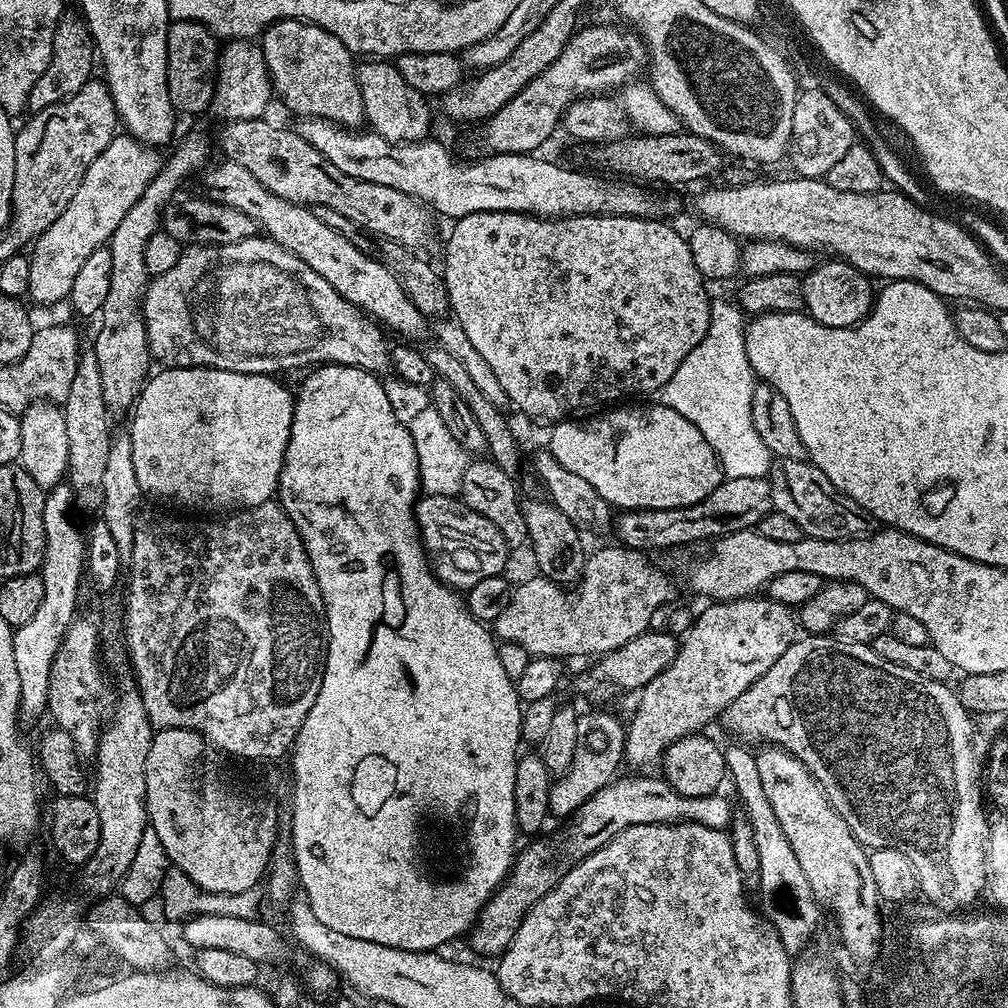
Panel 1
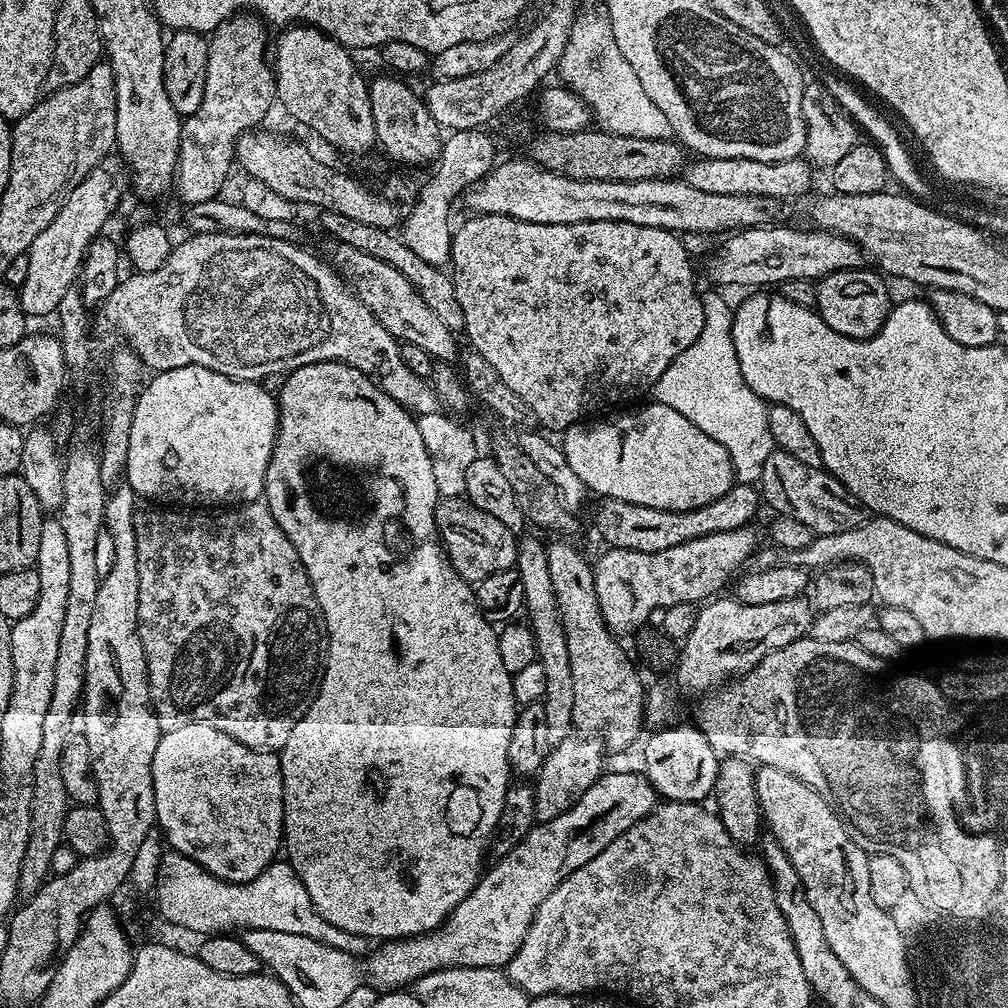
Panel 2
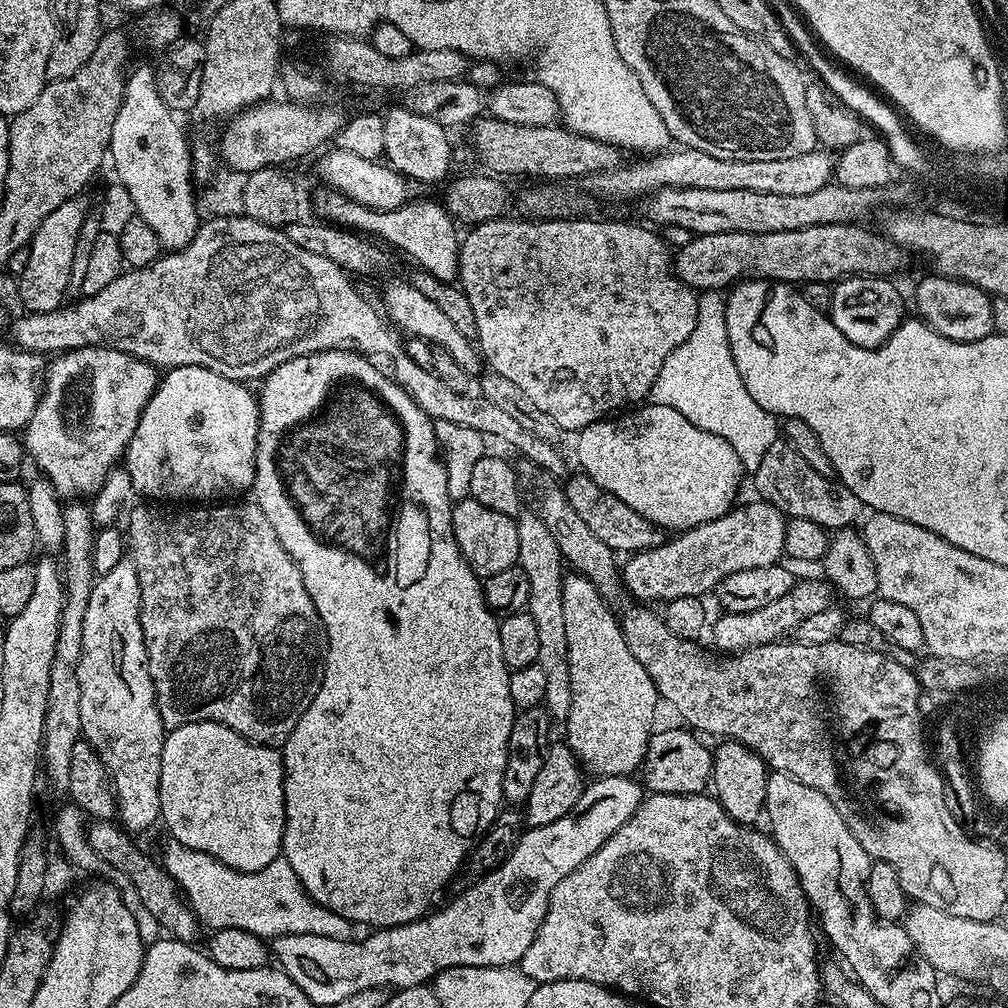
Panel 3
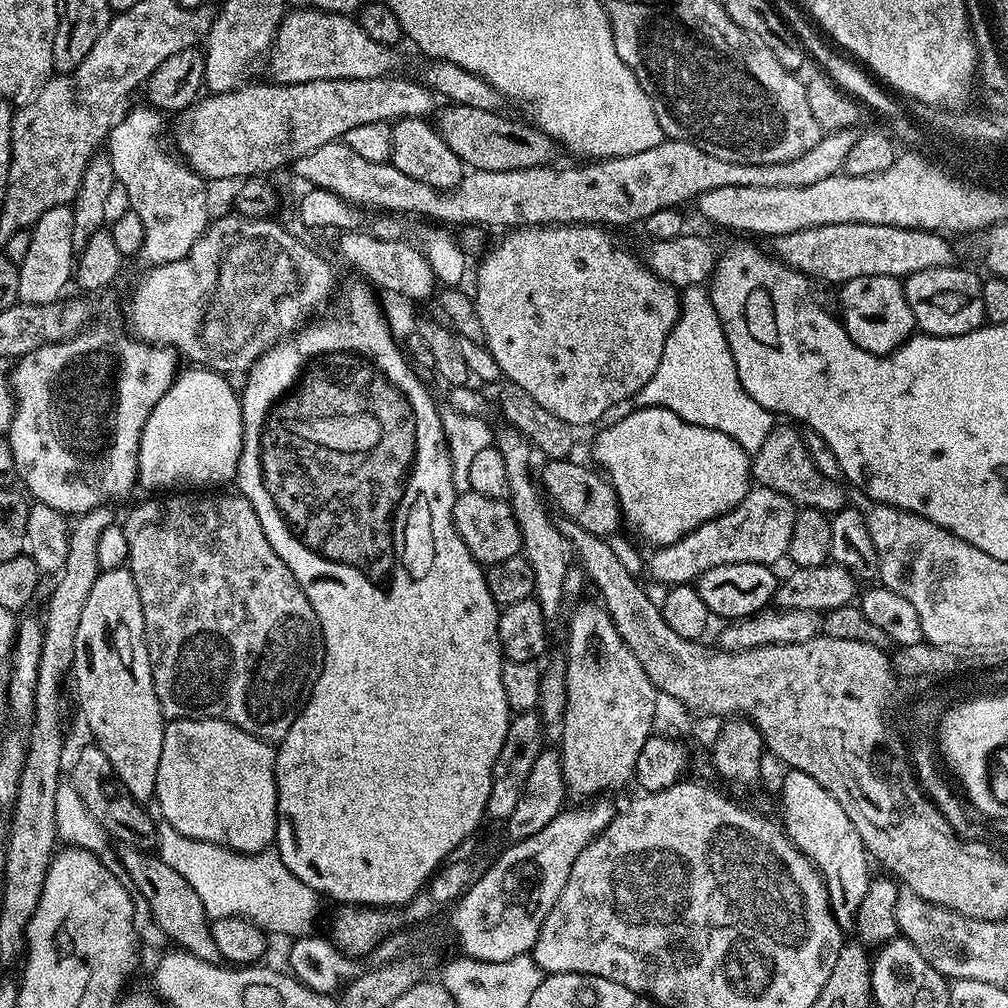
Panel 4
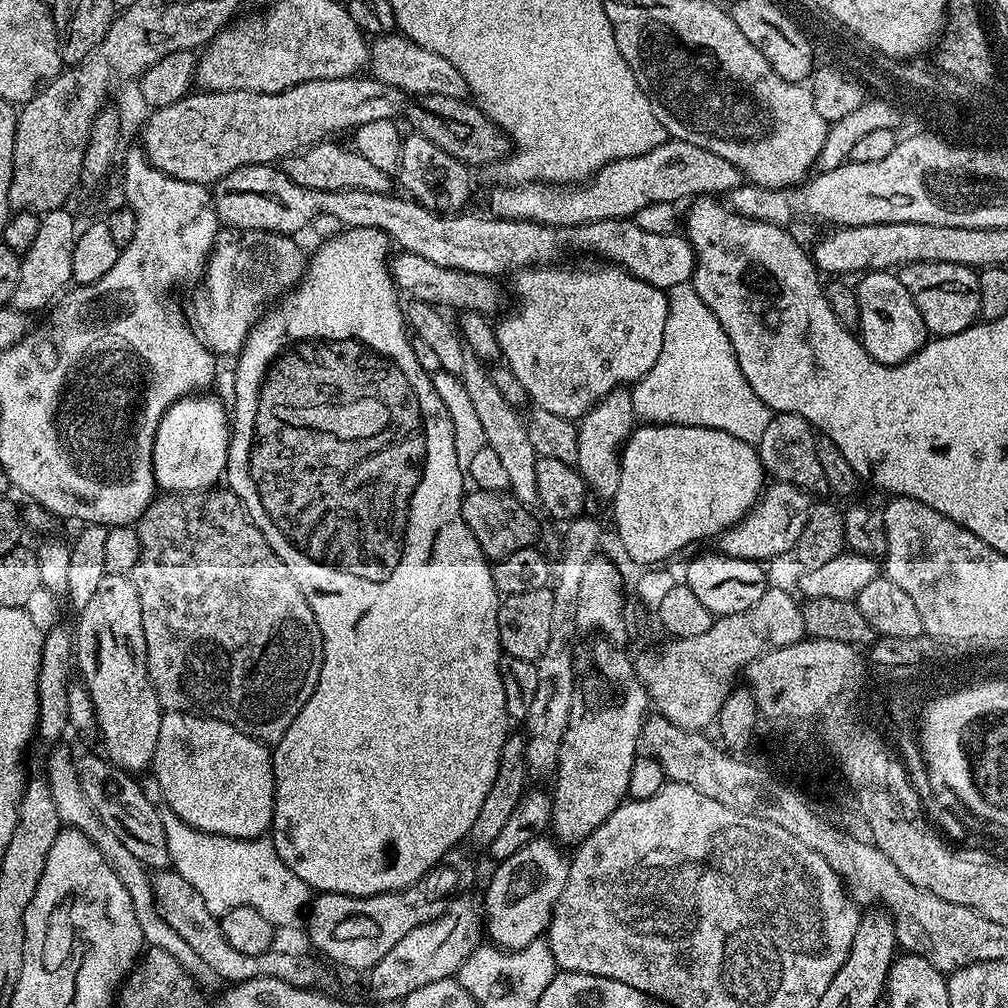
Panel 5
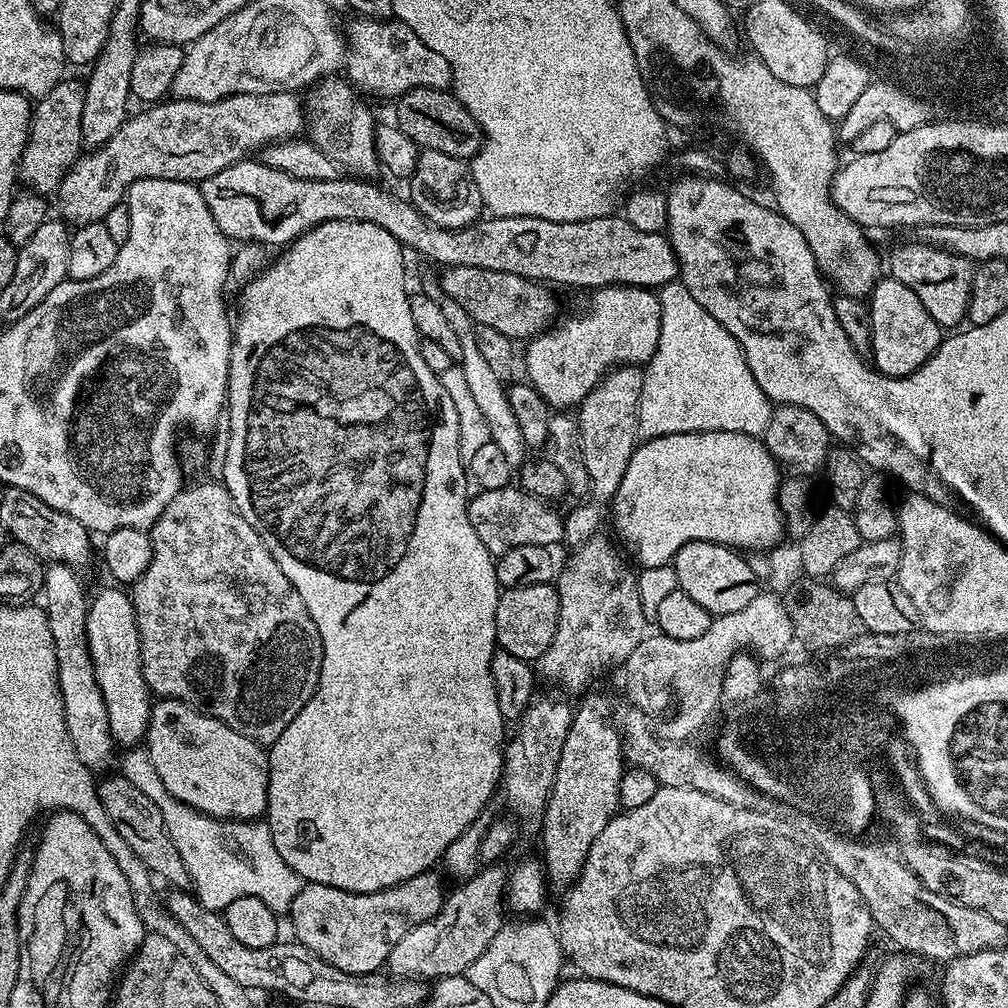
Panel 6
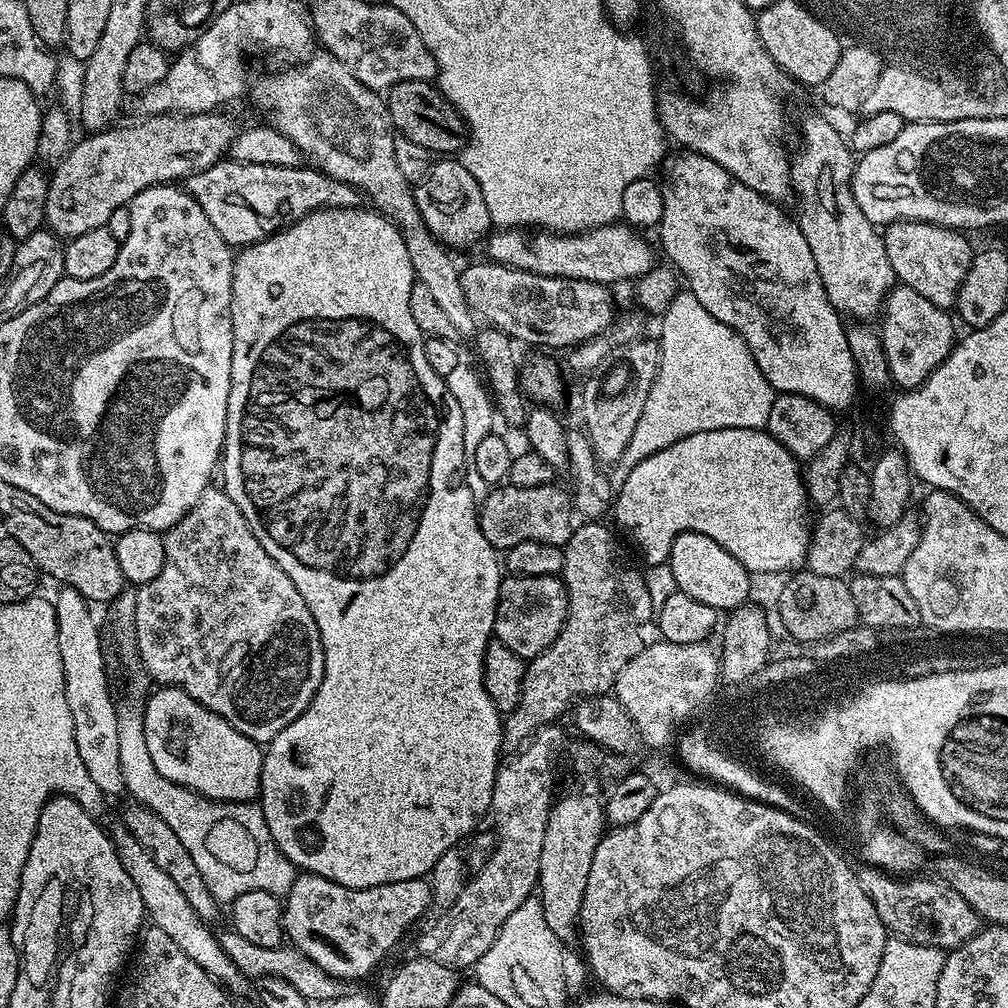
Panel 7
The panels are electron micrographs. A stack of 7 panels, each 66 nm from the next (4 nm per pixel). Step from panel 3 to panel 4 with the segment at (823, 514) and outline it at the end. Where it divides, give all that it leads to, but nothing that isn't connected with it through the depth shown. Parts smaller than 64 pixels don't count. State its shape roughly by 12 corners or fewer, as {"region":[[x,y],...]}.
{"region":[[772,427],[751,479],[825,514],[846,504],[814,466],[801,429]]}

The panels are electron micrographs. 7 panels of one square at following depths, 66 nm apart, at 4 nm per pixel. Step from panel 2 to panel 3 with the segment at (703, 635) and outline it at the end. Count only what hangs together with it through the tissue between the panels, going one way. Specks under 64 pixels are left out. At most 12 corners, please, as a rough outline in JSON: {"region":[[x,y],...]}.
{"region":[[797,579],[762,610],[724,612],[710,628],[717,653],[747,652],[795,633],[826,610],[827,579]]}

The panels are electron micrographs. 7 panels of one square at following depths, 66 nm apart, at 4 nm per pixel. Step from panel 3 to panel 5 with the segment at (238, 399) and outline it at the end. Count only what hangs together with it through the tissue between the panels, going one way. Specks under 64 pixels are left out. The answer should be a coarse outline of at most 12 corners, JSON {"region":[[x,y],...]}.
{"region":[[193,394],[152,443],[165,493],[206,492],[228,466],[230,412]]}

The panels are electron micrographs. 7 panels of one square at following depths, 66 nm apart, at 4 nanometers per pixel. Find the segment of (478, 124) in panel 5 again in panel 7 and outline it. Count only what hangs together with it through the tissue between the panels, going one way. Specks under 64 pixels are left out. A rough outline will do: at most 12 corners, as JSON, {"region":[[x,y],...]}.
{"region":[[435,83],[387,89],[388,118],[429,154],[469,139],[459,110]]}

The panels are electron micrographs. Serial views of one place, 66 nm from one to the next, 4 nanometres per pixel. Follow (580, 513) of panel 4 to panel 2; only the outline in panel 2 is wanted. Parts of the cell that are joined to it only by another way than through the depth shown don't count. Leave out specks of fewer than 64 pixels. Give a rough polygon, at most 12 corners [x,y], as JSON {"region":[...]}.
{"region":[[739,482],[682,512],[609,496],[595,502],[608,548],[670,550],[747,527],[759,491]]}

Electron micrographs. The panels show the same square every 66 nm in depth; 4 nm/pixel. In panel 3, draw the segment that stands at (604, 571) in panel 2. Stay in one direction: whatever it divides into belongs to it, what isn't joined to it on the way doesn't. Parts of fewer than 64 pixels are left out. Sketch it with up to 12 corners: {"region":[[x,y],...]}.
{"region":[[763,498],[633,552],[640,602],[703,597],[784,556],[786,517]]}

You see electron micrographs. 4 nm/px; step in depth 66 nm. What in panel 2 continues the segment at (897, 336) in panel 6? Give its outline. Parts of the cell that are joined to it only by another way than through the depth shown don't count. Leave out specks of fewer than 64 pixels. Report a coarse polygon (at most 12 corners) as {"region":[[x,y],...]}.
{"region":[[867,267],[816,284],[815,311],[855,340],[878,334],[894,303]]}

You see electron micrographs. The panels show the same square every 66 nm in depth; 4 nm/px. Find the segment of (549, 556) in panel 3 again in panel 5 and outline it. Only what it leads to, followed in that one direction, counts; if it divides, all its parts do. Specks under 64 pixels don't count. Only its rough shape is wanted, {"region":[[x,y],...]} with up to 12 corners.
{"region":[[465,351],[459,375],[509,491],[535,507],[536,451],[527,425]]}

